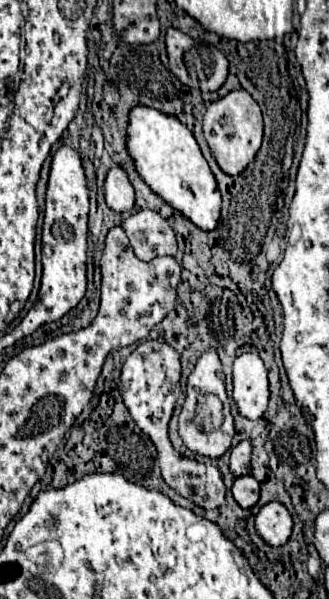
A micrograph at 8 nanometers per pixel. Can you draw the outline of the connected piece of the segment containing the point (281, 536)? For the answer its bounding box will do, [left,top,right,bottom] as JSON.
[256,502,292,546]

